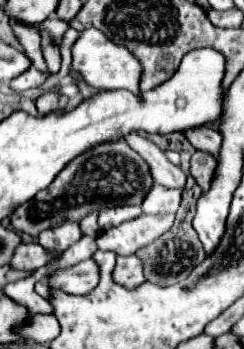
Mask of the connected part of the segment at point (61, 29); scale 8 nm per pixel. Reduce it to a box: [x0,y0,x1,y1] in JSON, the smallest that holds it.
[23,18,70,38]

